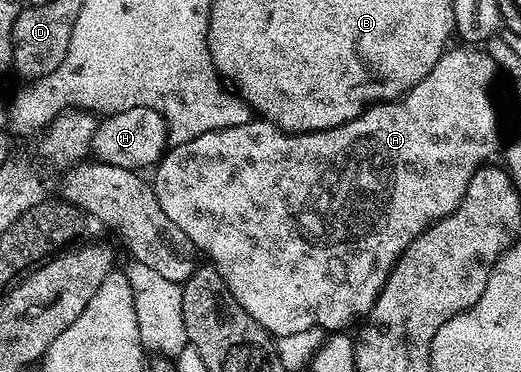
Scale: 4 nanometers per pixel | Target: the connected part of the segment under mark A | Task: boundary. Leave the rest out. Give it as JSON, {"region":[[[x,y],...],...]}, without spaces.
{"region":[[[460,45],[460,50],[448,48],[433,64],[433,72],[413,87],[408,94],[393,102],[376,102],[367,107],[362,114],[349,120],[343,126],[331,130],[310,130],[307,134],[293,134],[282,130],[266,120],[252,120],[237,128],[225,128],[205,132],[180,146],[171,146],[154,167],[153,185],[155,195],[161,204],[161,210],[185,236],[194,244],[196,251],[208,254],[210,265],[218,270],[227,281],[227,287],[233,292],[237,304],[253,316],[276,339],[291,333],[305,332],[319,327],[324,332],[339,332],[350,322],[358,323],[373,308],[389,272],[395,261],[413,244],[420,232],[432,222],[449,216],[461,204],[469,188],[473,172],[488,161],[487,158],[499,146],[499,114],[495,111],[495,102],[491,99],[491,89],[495,86],[497,67],[493,59],[483,48]]]}

